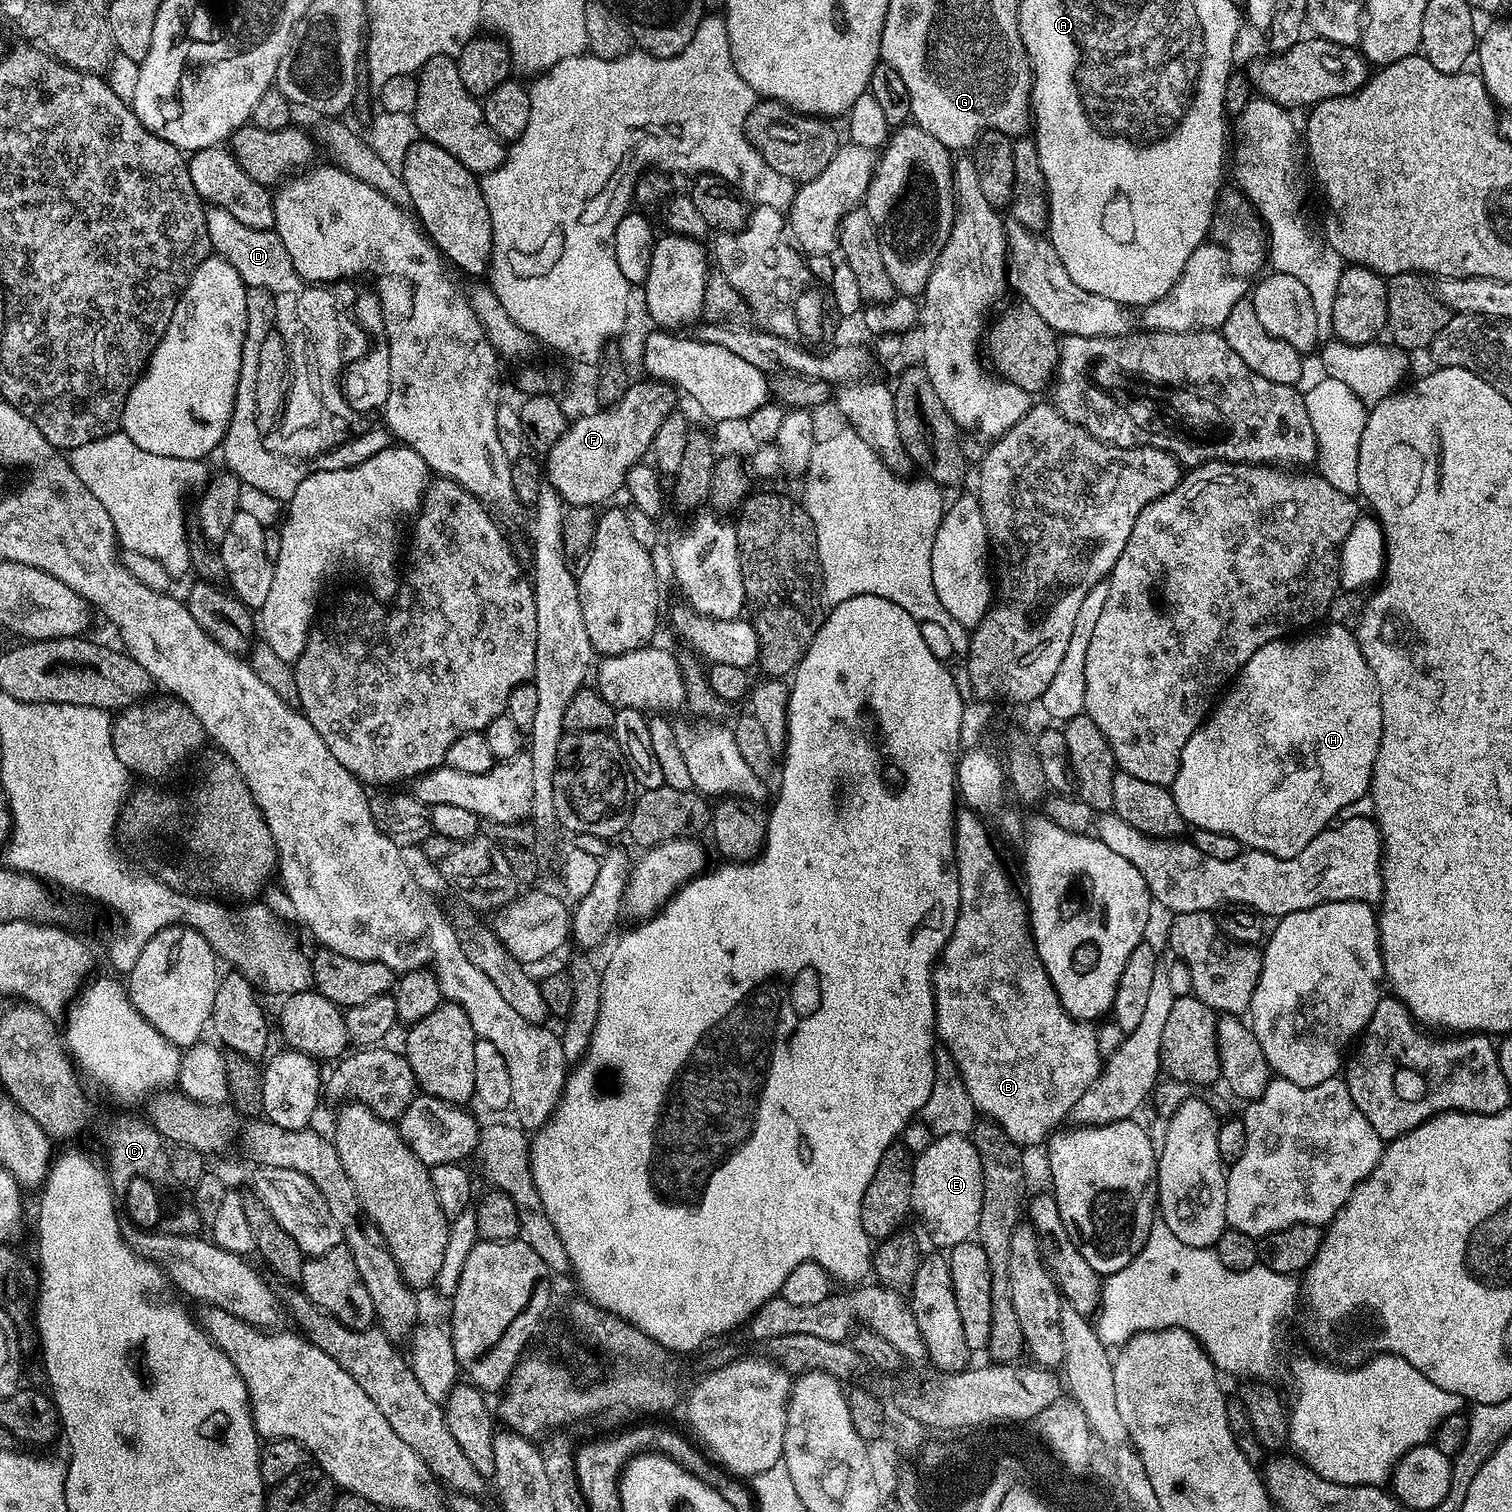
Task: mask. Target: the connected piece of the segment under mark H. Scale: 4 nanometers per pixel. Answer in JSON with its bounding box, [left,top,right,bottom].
[1170,623,1382,860]

